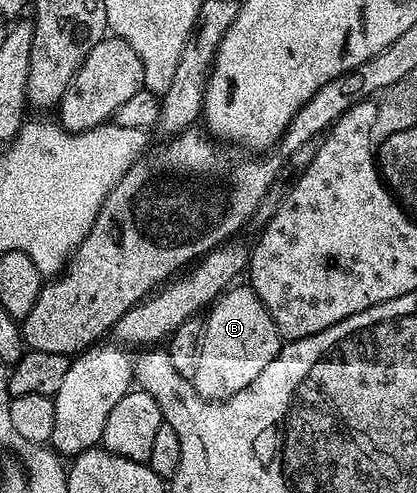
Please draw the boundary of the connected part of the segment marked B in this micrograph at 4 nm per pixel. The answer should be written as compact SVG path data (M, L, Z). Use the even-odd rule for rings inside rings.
M233 286L216 297L207 309L208 318L203 321L200 339L198 370L192 378L192 386L199 396L213 400L225 400L227 396L246 390L280 352L282 337L274 326L274 318L251 287Z

